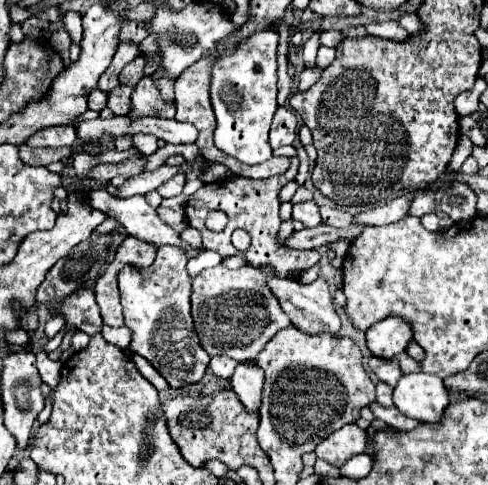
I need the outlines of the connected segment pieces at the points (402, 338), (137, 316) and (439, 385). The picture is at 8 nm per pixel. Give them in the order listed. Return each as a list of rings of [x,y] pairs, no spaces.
[[[389,316],[371,326],[365,336],[373,356],[393,358],[395,354],[405,352],[405,348],[413,342],[413,328],[403,318]]]
[[[161,246],[149,270],[133,270],[125,266],[119,274],[119,294],[121,294],[125,326],[133,330],[131,350],[147,358],[155,366],[155,370],[167,380],[167,384],[175,390],[201,382],[211,360],[211,356],[201,348],[199,338],[193,328],[193,318],[189,312],[191,310],[191,278],[185,270],[185,264],[187,264],[187,258],[185,254],[181,254],[181,250],[177,250],[175,246]]]
[[[425,372],[405,374],[393,390],[393,402],[401,414],[425,424],[437,424],[449,406],[449,392],[437,376]]]

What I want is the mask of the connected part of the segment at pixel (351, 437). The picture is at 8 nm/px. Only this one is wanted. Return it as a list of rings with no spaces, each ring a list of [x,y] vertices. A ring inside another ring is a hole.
[[[349,424],[349,426],[343,426],[341,430],[333,432],[329,438],[325,438],[315,448],[315,454],[317,454],[317,458],[323,458],[329,464],[341,468],[351,456],[363,454],[367,444],[369,444],[367,432],[361,430],[357,424]]]

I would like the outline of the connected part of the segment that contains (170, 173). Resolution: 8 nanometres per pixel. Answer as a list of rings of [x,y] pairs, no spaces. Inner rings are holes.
[[[183,162],[181,166],[159,166],[157,170],[151,172],[141,172],[137,176],[131,176],[125,180],[125,184],[121,184],[115,192],[115,198],[131,198],[135,194],[145,196],[151,190],[157,190],[163,182],[171,180],[175,174],[189,174],[191,172],[191,164]]]

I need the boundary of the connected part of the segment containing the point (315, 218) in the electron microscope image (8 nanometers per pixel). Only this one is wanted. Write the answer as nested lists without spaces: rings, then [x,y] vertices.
[[[313,200],[309,202],[301,202],[301,204],[295,204],[293,206],[293,218],[303,222],[307,228],[313,228],[321,222],[321,216],[319,216],[319,208]]]

